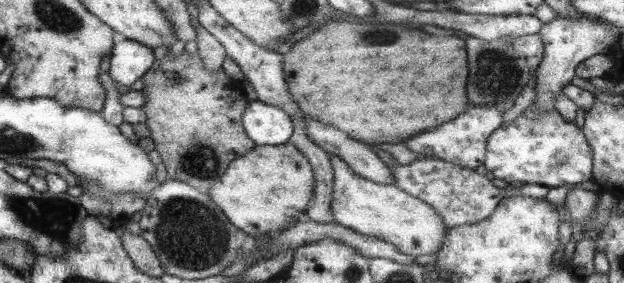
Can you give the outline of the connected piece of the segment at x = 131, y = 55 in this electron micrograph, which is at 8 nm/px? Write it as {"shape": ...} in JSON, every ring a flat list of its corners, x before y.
{"shape":[[123,38,117,39,109,58,110,77,126,87,141,80,156,62,156,56,149,46]]}

